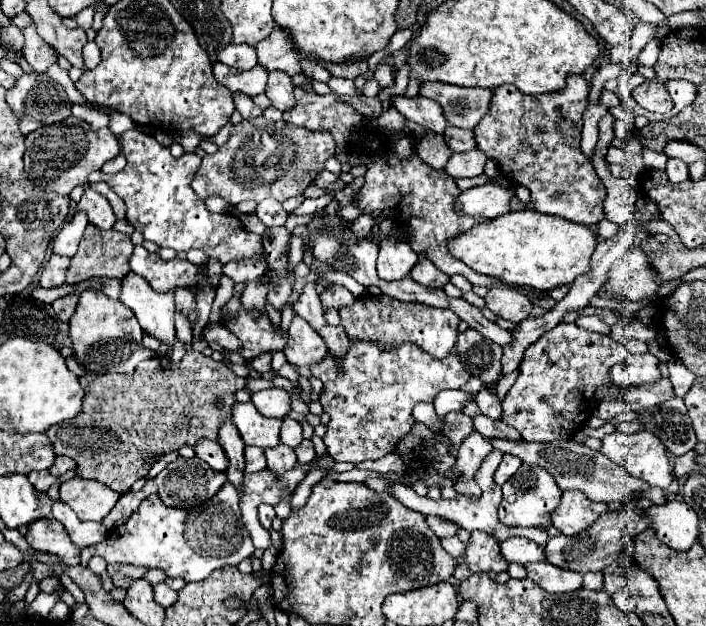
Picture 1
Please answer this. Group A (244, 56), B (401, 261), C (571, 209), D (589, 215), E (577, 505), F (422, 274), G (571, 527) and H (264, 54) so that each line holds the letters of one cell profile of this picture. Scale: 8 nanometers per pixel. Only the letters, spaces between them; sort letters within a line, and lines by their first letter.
A
B
C D
E G
F
H

